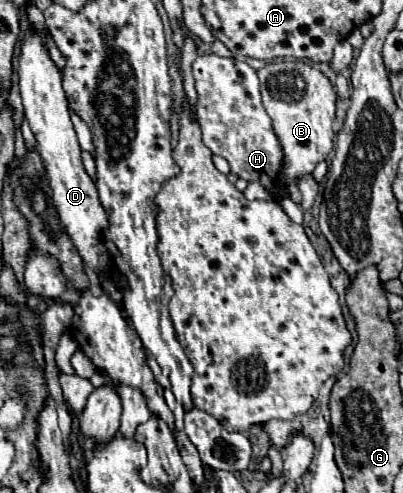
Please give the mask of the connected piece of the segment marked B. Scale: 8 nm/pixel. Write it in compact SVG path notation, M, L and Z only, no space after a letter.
M274 61L258 71L262 103L266 113L274 121L274 131L280 137L284 149L284 181L292 195L292 201L300 205L298 181L312 173L314 167L328 157L334 145L332 121L336 117L336 89L330 79L306 61Z

